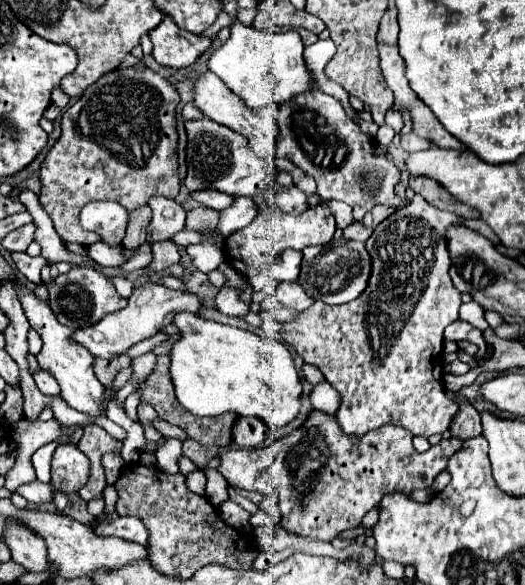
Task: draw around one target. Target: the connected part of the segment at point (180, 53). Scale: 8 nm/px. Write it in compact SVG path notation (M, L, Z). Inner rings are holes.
M169 16L149 34L153 42L153 58L161 66L187 68L211 46L209 38L181 30Z

